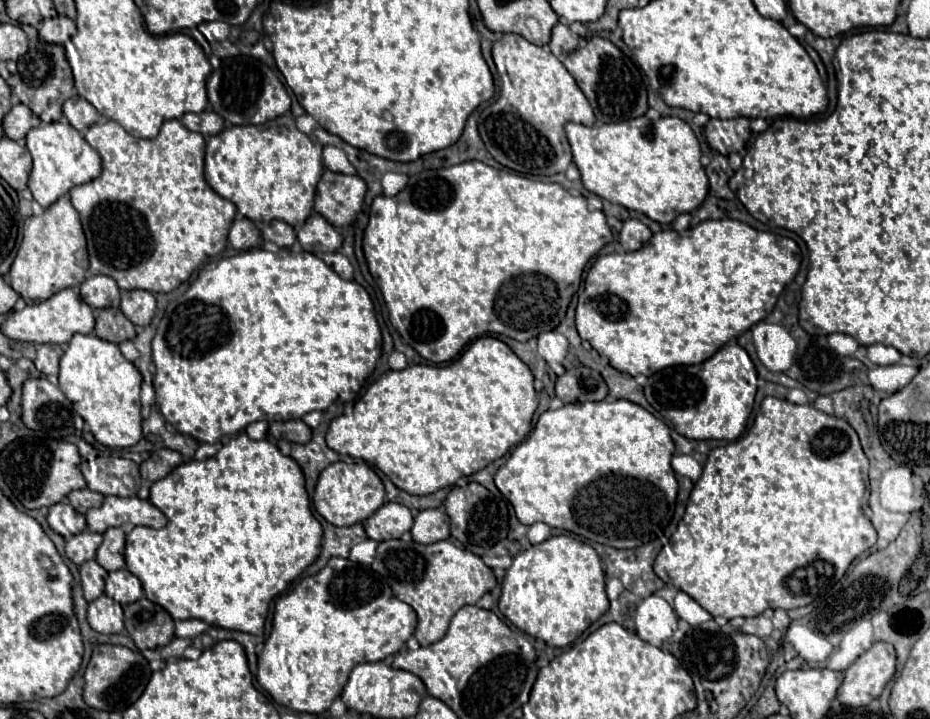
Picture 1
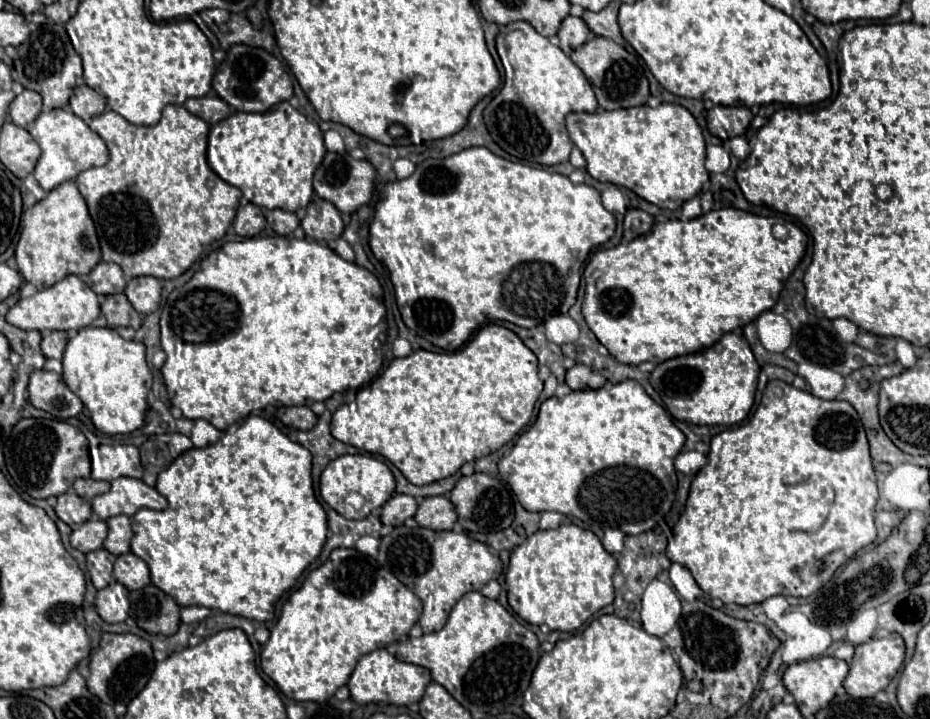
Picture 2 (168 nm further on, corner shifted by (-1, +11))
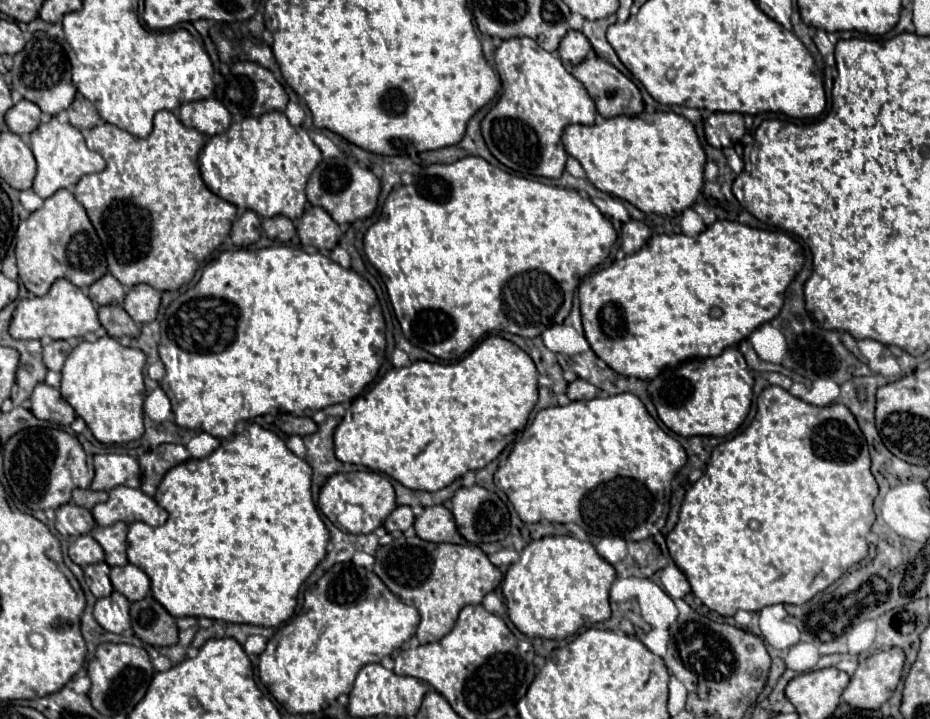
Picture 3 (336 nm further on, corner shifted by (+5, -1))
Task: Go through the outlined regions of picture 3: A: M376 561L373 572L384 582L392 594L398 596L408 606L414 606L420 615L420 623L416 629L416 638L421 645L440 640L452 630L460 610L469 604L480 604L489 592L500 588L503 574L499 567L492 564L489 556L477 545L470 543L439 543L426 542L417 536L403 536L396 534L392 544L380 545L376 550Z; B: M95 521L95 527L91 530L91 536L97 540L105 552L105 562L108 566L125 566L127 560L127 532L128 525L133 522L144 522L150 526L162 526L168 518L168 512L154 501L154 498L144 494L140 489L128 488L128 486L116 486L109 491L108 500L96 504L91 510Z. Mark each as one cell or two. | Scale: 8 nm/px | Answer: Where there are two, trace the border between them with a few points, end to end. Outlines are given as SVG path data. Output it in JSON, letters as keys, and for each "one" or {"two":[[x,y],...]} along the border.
{"A":"one","B":{"two":[[95,525],[110,525],[116,521],[123,521],[127,525]]}}

